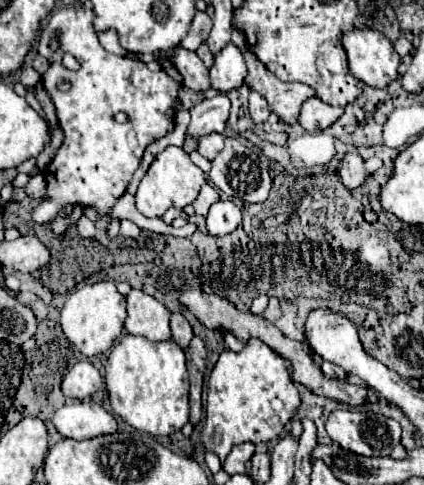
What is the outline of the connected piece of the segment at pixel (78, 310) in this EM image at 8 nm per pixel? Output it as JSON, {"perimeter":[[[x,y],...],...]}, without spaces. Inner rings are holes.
{"perimeter":[[[99,281],[93,285],[85,285],[71,293],[61,309],[61,327],[67,339],[79,349],[85,357],[95,357],[111,349],[115,339],[121,337],[123,321],[127,317],[125,297],[117,291],[113,281]]]}

